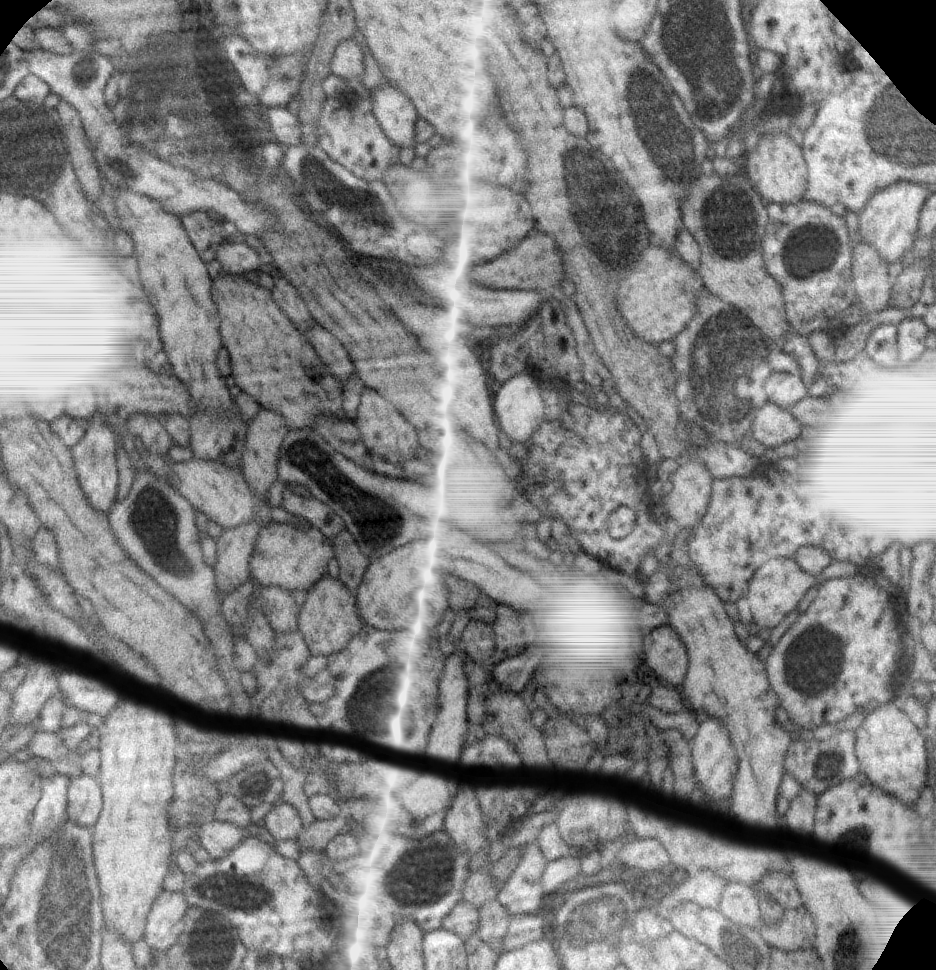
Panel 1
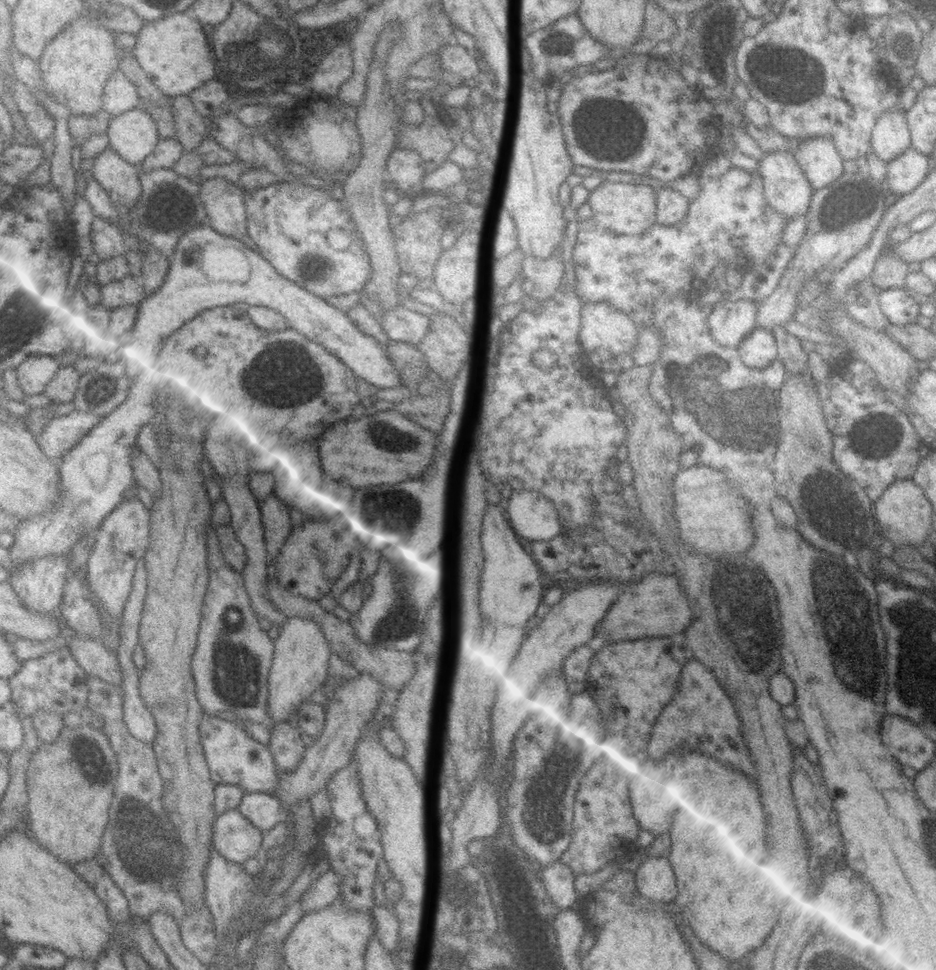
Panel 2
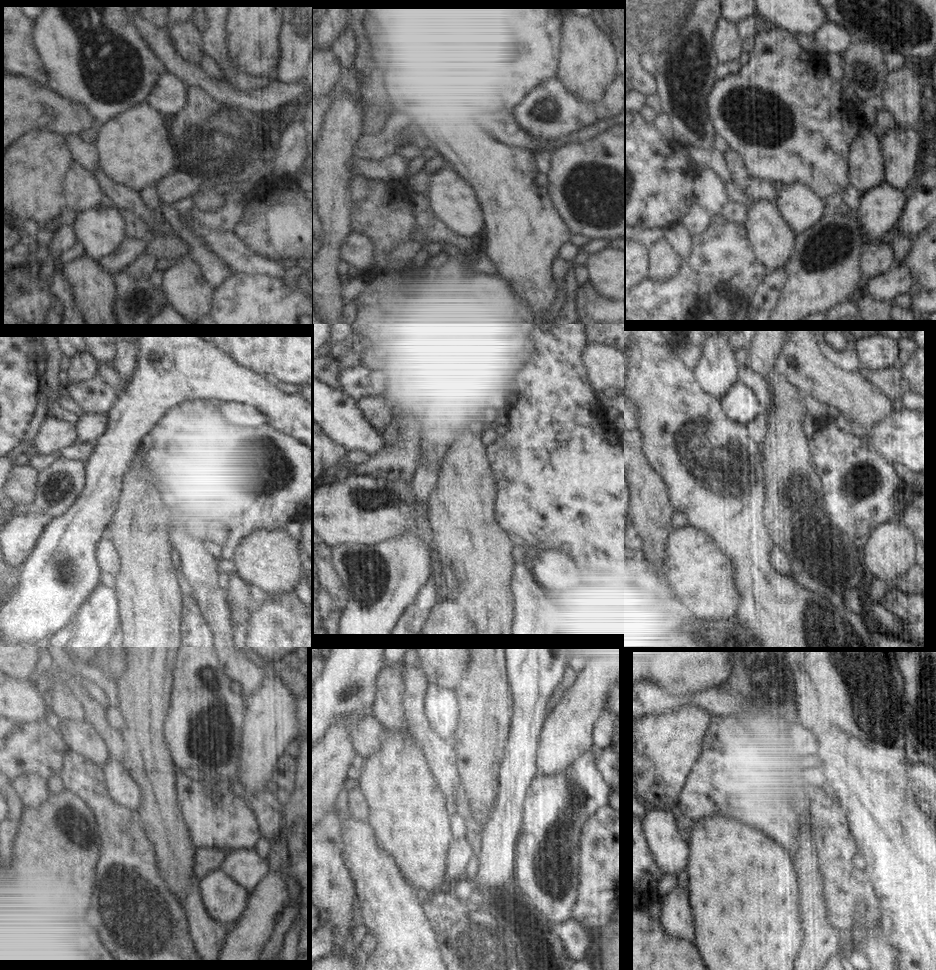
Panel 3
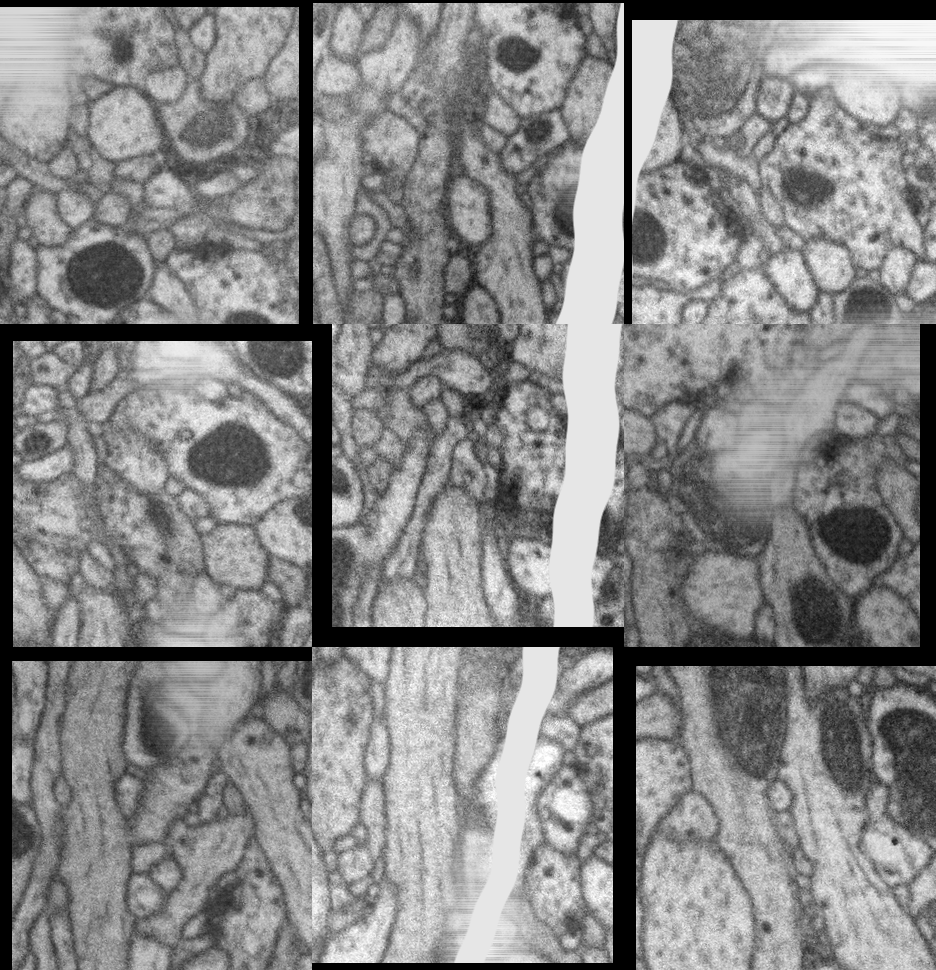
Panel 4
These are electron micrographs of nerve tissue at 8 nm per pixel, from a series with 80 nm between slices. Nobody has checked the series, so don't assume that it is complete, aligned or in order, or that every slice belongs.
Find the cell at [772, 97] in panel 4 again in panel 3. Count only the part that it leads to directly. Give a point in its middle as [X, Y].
[728, 46]

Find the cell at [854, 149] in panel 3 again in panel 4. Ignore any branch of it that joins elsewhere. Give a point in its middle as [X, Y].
[898, 264]

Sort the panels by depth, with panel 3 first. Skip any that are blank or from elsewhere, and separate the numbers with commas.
3, 2, 1, 4

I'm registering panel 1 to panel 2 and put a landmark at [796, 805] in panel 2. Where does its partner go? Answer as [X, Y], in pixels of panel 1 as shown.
[505, 26]

